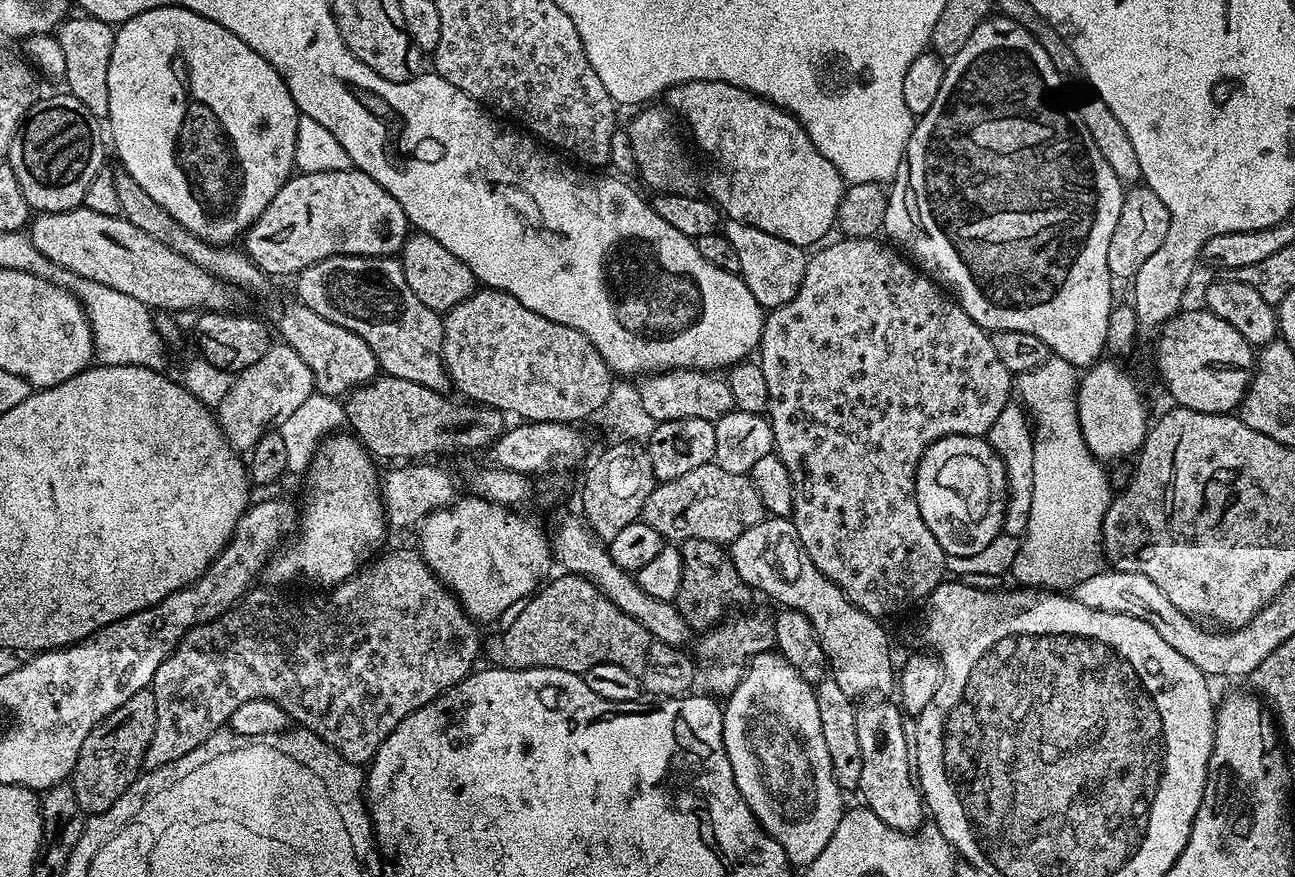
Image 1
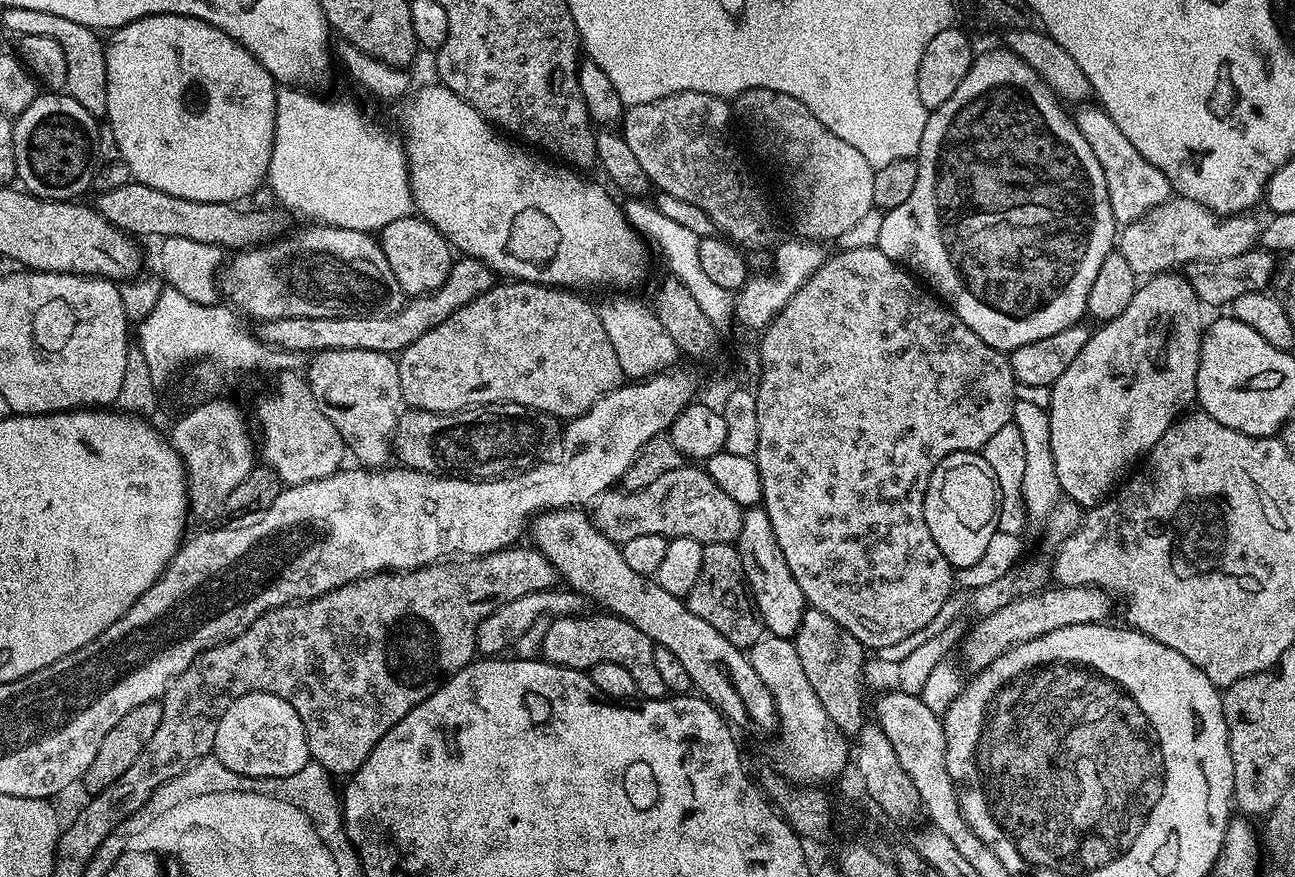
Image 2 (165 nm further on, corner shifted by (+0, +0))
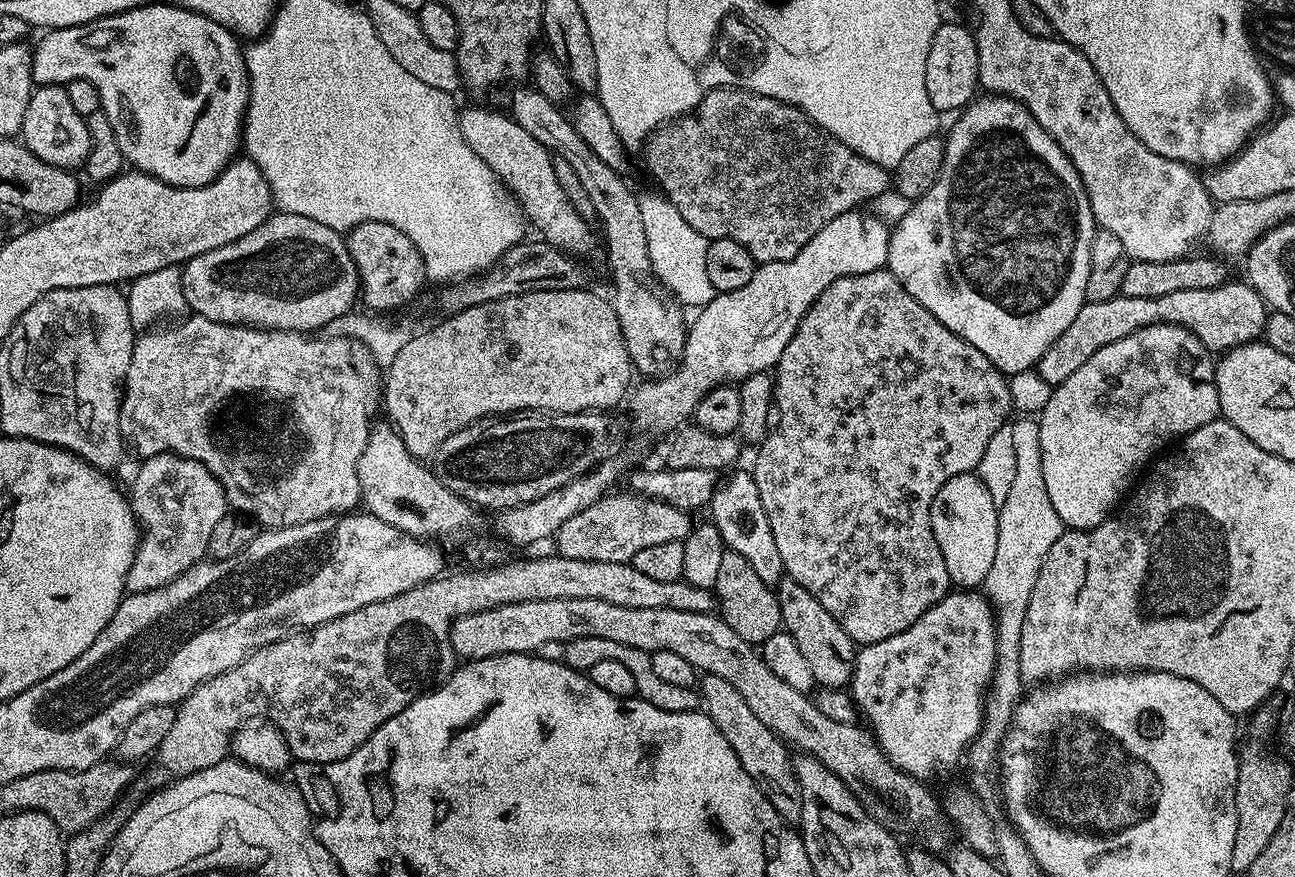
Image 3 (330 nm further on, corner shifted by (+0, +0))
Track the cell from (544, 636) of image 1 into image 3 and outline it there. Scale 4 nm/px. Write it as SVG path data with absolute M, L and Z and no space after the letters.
M574 638L564 645L563 663L576 672L587 674L590 666L607 660L622 662L622 666L626 666L626 670L630 670L630 675L634 677L636 696L650 702L650 706L658 706L658 710L670 710L671 712L695 712L701 707L702 701L699 691L669 684L655 672L650 652L622 646L622 642L610 642L610 638Z

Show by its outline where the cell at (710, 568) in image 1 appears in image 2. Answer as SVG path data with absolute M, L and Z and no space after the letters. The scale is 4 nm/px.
M735 543L704 545L702 570L698 570L698 582L694 582L694 590L690 590L686 603L688 609L698 614L698 618L710 622L710 626L714 626L714 630L718 630L726 642L741 650L750 650L754 642L766 634L764 619L756 608Z

